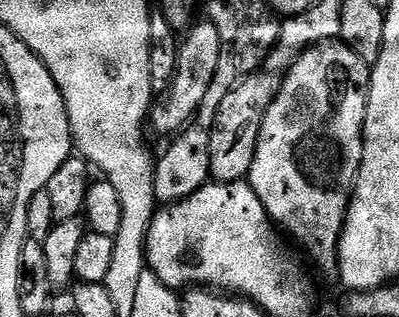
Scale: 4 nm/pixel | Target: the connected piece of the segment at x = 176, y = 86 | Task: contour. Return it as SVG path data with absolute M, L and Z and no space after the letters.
M208 19L200 21L191 24L188 32L181 38L174 78L170 80L170 85L165 93L157 98L158 102L155 105L153 102L152 108L149 110L149 128L154 128L158 133L174 135L185 129L194 119L199 106L202 105L204 95L208 93L208 87L214 84L214 72L218 69L222 54L220 33Z

